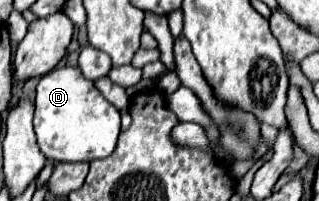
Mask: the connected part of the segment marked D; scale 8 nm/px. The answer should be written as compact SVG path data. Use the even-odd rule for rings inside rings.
M62 66L40 78L36 88L34 132L40 150L54 162L90 162L106 158L116 148L120 134L120 112L106 104L104 96L86 80L80 68Z

